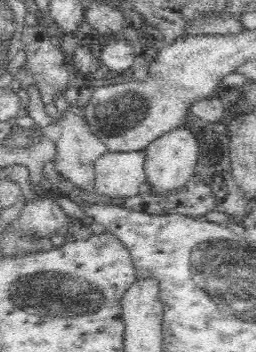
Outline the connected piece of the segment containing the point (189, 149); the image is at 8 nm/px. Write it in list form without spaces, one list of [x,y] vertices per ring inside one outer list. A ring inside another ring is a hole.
[[[188,122],[169,130],[163,136],[159,136],[157,140],[153,140],[145,149],[145,178],[149,182],[150,189],[157,194],[167,194],[171,190],[183,188],[195,174],[195,164],[197,164],[197,157],[199,157],[199,145],[195,135],[187,128],[189,128]]]

